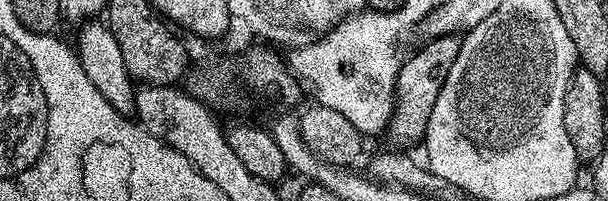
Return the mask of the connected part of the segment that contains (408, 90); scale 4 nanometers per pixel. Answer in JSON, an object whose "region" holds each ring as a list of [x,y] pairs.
{"region":[[[441,35],[438,39],[425,41],[410,59],[408,56],[402,62],[397,78],[393,117],[387,128],[387,135],[395,142],[420,144],[424,140],[431,109],[435,109],[435,101],[439,101],[439,89],[443,89],[443,81],[447,81],[447,73],[451,73],[451,65],[455,65],[460,48],[461,39],[457,35]]]}

